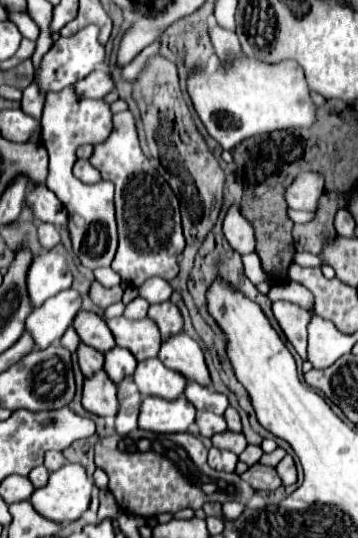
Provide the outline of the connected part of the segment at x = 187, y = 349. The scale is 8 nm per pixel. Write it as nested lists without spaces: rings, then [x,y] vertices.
[[[178,332],[166,338],[160,346],[158,358],[168,368],[184,374],[188,380],[194,380],[198,384],[210,384],[204,352],[200,344],[194,338],[190,338],[186,332]]]

